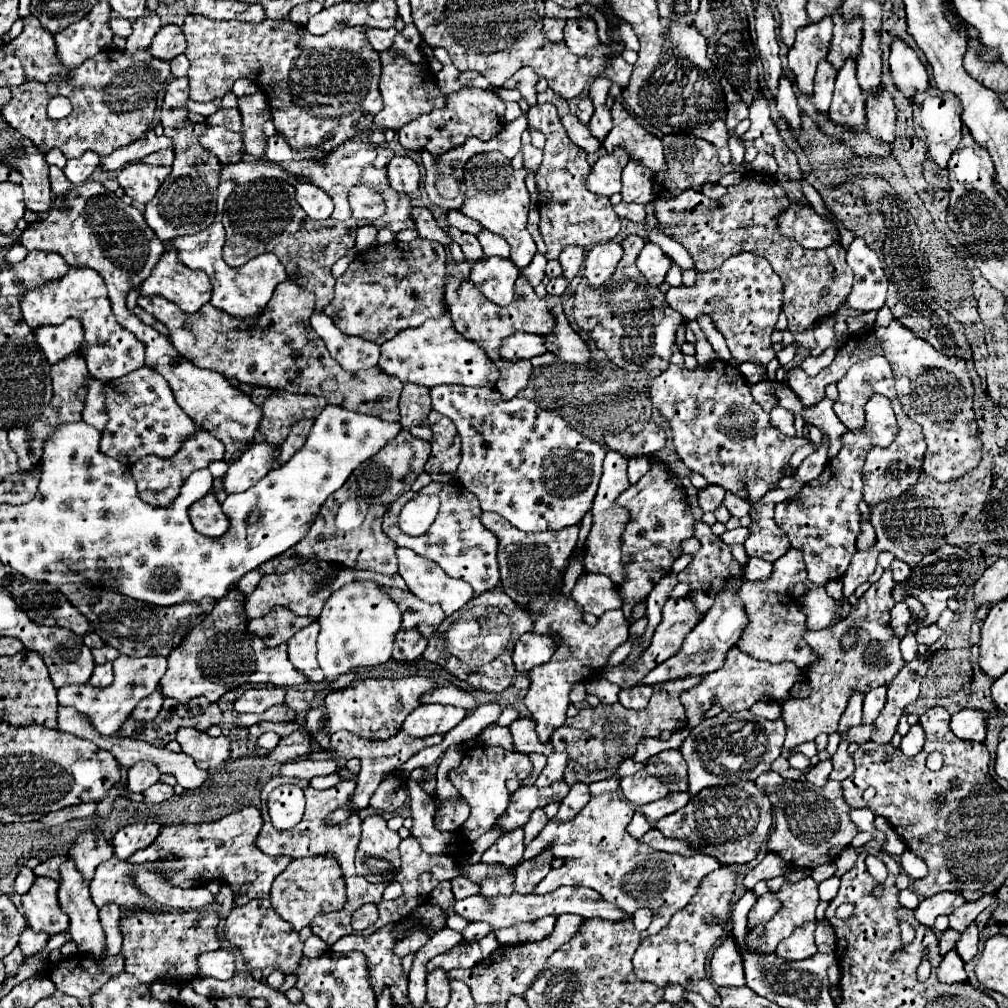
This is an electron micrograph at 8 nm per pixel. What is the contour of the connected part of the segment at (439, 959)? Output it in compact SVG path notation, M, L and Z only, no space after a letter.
M462 941L462 943L456 945L454 949L450 949L450 951L446 951L446 953L440 953L440 955L436 955L432 961L428 961L426 973L432 973L432 969L438 969L438 967L442 967L444 971L456 969L456 967L470 969L470 967L474 967L474 965L480 963L480 961L482 961L482 953L480 953L478 943Z

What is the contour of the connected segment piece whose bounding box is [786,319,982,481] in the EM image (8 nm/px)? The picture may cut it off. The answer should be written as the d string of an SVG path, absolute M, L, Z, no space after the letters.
M894 319L888 327L874 327L870 333L850 337L842 349L838 349L830 367L822 369L816 377L810 377L800 367L788 371L786 383L796 391L804 405L814 405L824 399L824 387L838 383L858 359L884 355L892 365L896 379L896 393L902 403L902 411L916 423L920 423L928 449L924 453L924 473L938 481L956 481L962 475L978 467L982 459L982 441L974 419L974 387L966 369L966 359L946 357L938 353L926 339L916 337L910 329Z

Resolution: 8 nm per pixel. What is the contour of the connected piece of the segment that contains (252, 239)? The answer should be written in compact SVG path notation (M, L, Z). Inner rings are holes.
M258 179L238 185L226 199L222 223L226 229L224 261L230 267L240 267L260 253L278 255L290 279L316 295L316 311L322 311L332 301L336 281L330 269L354 247L358 229L348 221L312 221L304 209L300 209L294 185L282 179Z

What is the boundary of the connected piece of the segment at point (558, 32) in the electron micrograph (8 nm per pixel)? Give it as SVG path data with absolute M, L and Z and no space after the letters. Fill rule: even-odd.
M544 19L544 37L548 41L562 41L562 29L566 19Z

